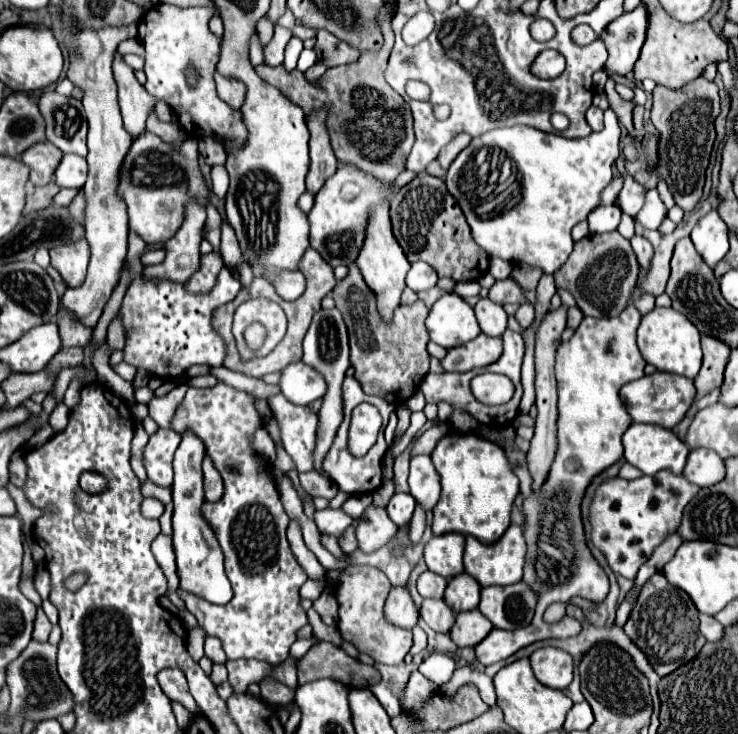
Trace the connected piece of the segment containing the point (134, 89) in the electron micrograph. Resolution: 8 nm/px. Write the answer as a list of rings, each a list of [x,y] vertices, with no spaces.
[[[115,54],[113,72],[119,84],[119,106],[121,106],[123,122],[127,132],[135,138],[141,132],[145,132],[147,114],[155,108],[159,100],[155,96],[147,96],[145,86],[137,82],[133,70],[127,70],[127,64],[123,62],[121,54]]]

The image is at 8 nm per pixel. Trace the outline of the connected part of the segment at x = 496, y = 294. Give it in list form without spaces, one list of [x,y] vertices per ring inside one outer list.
[[[513,278],[497,280],[489,290],[489,298],[497,304],[523,304],[525,302],[523,292]]]

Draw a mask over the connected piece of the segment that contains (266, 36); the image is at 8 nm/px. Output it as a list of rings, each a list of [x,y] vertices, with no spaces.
[[[263,18],[261,24],[257,24],[257,36],[259,36],[261,46],[265,46],[267,42],[271,42],[271,38],[273,38],[273,24],[267,22],[267,18]]]

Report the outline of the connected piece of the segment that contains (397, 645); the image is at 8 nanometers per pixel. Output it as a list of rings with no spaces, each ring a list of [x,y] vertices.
[[[347,566],[337,588],[335,596],[339,602],[339,622],[337,628],[343,640],[355,644],[359,652],[367,652],[375,662],[399,666],[405,664],[405,656],[411,650],[411,632],[403,632],[403,628],[395,628],[383,620],[383,606],[391,592],[391,582],[387,576],[373,566]]]

